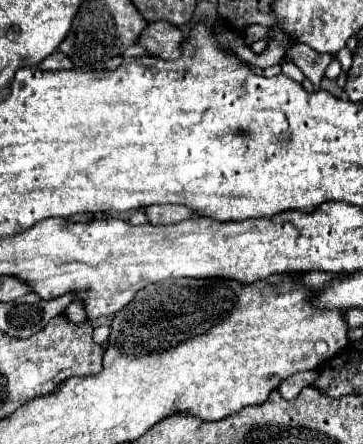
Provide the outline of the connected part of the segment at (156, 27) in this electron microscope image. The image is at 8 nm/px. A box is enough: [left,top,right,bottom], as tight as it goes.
[139,20,183,60]

